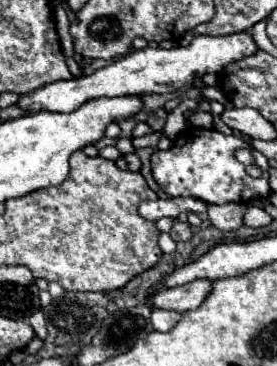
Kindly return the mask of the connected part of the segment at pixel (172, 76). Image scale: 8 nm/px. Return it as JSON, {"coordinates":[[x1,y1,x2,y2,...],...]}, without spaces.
{"coordinates":[[249,30,245,32,235,32,229,36,195,36,189,46,177,46,171,50,165,48,143,48,143,50,133,50,131,54,123,56,121,60,115,60,113,64,81,78,71,78,71,80,61,80,47,84,31,94,25,94,19,98,19,106,23,110,49,110,49,112,73,112,81,104,93,98,113,98,113,96,143,96,143,94,153,94,153,92,175,92,181,86,193,84,195,78,201,78,203,74,217,74,225,64,231,64,233,60,241,60,245,56,253,56,259,46,255,44,253,36]]}

